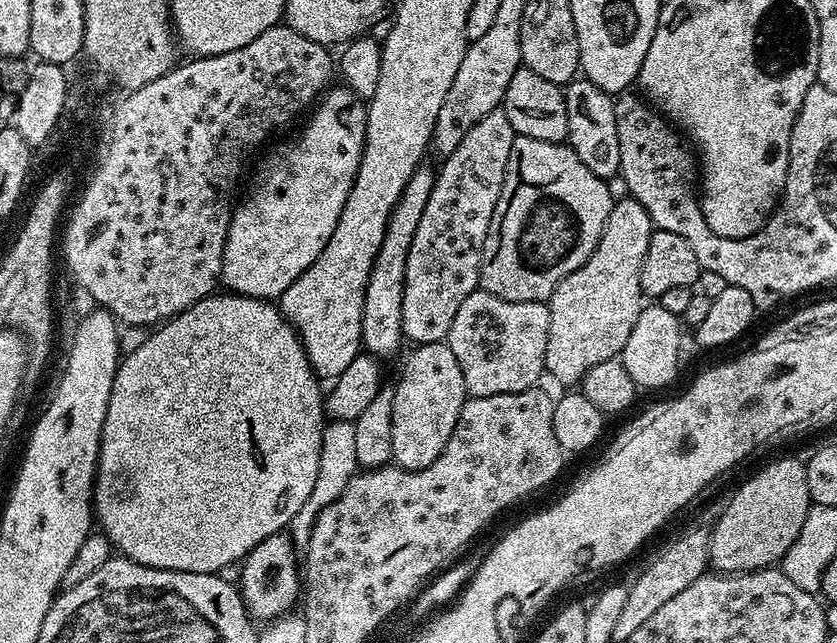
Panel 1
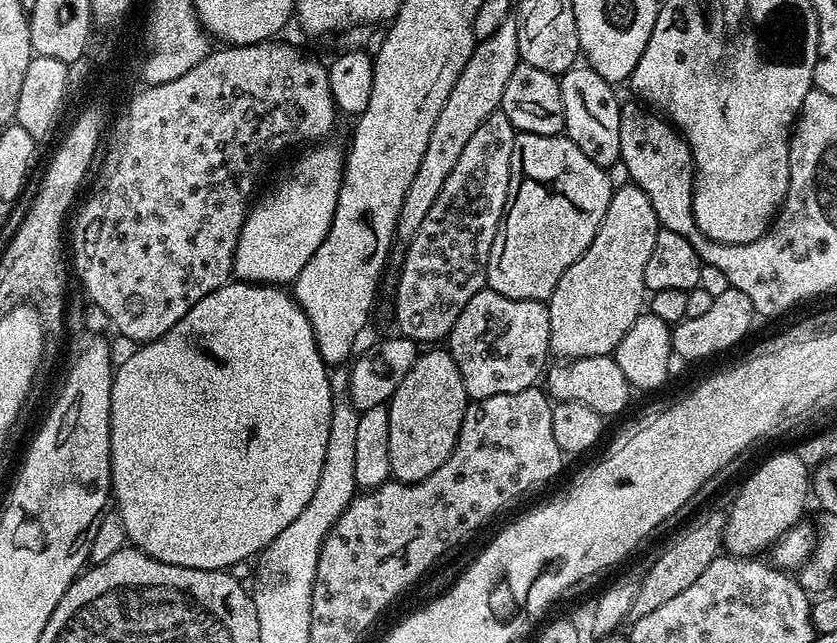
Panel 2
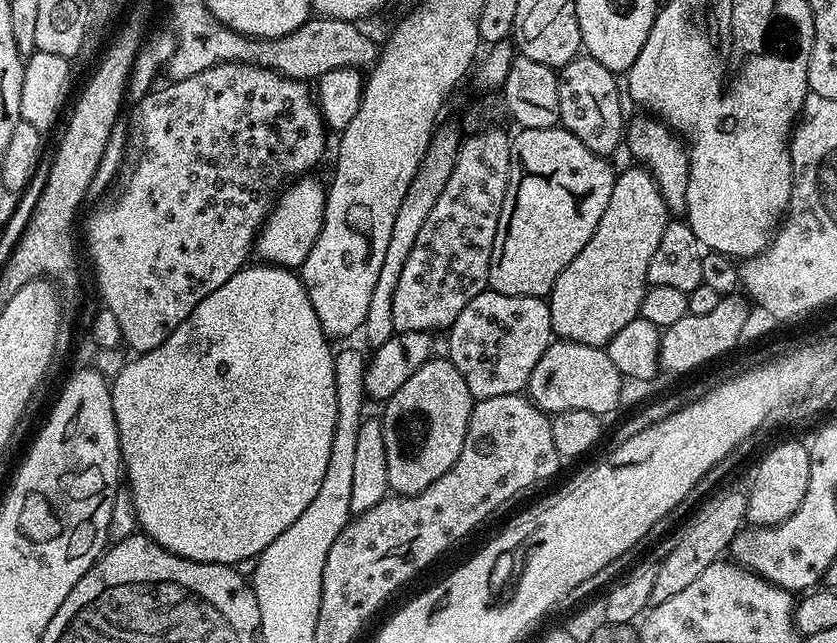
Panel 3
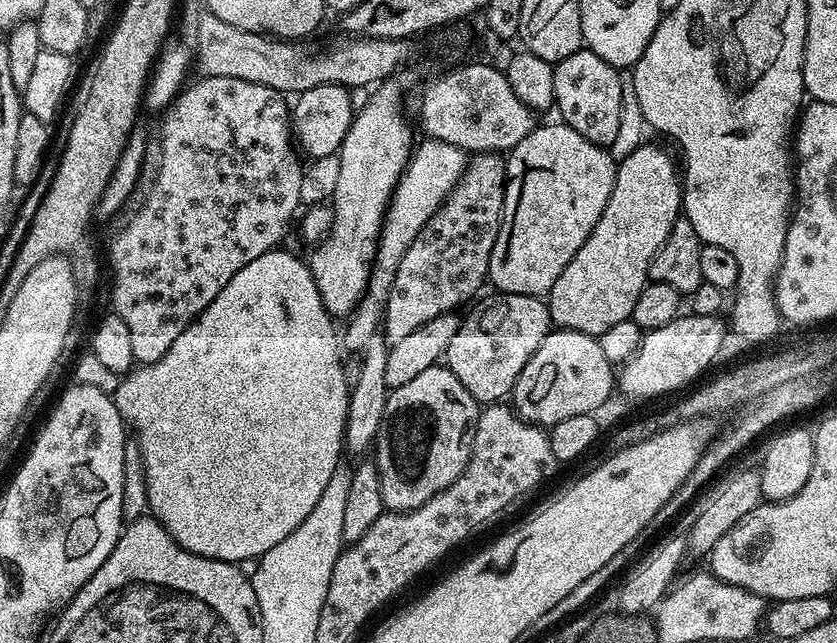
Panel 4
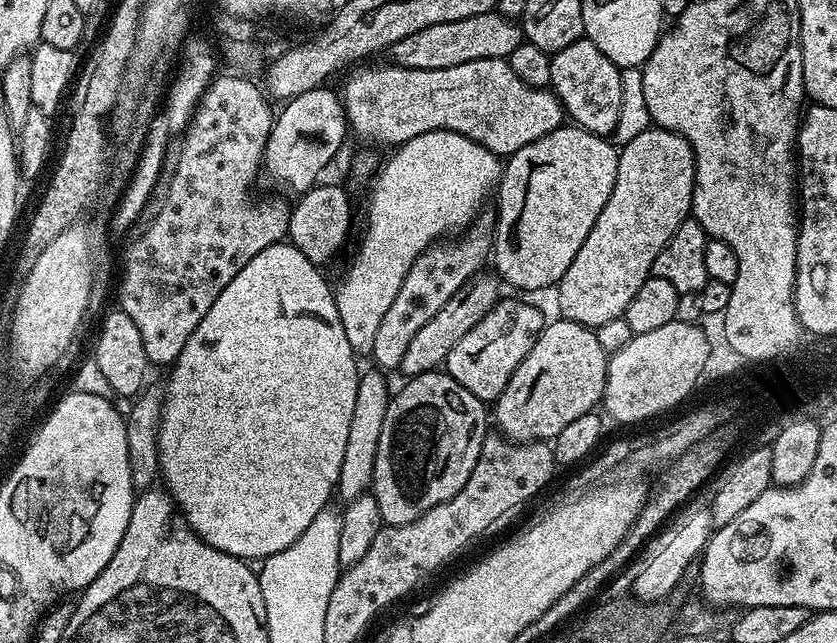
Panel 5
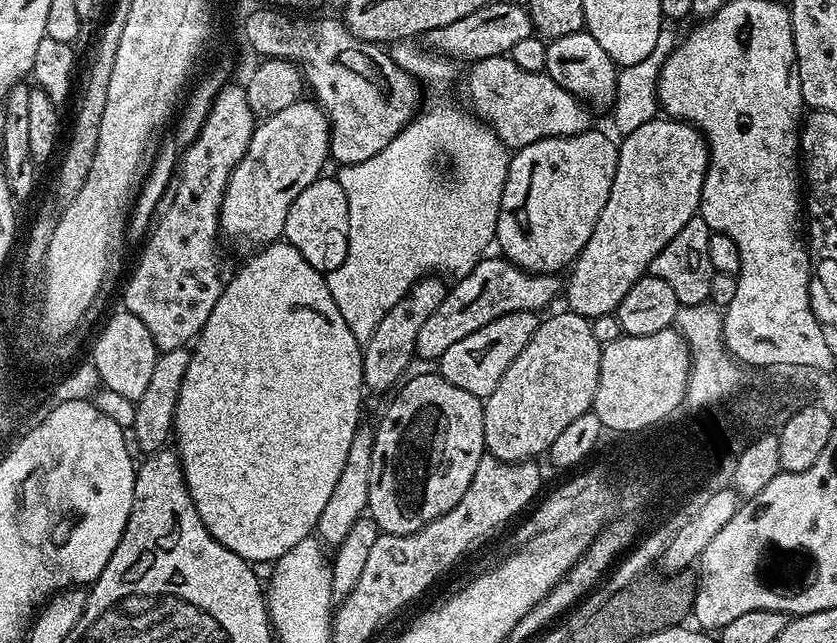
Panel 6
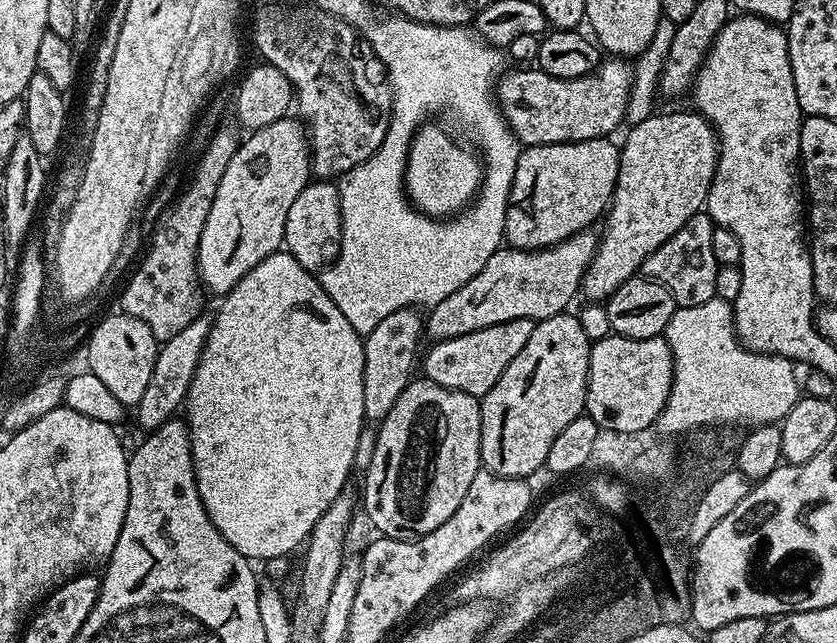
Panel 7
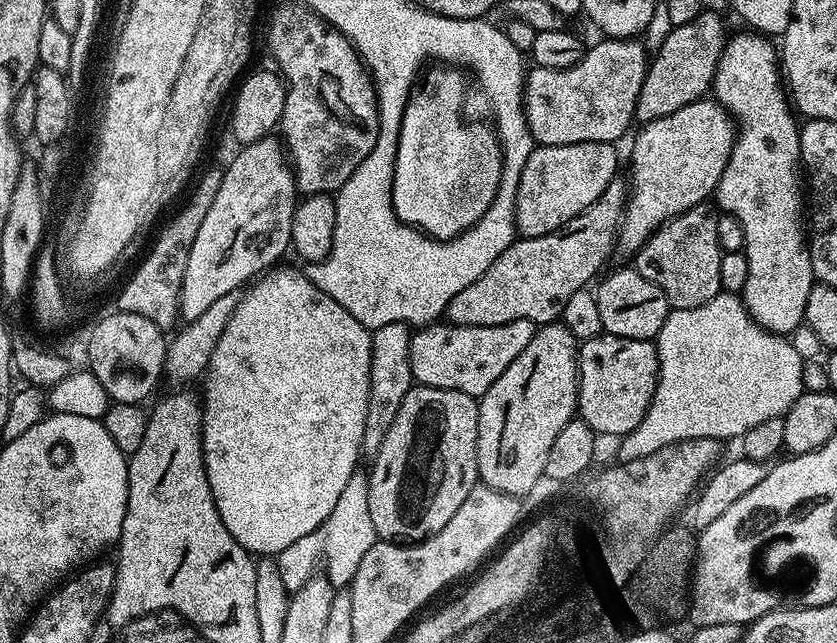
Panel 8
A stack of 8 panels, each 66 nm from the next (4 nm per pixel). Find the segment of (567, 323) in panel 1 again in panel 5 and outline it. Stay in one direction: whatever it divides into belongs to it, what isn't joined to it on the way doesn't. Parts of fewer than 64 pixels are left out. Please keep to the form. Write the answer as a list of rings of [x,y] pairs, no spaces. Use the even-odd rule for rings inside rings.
[[[665,128],[642,130],[638,138],[619,149],[618,178],[614,190],[598,214],[598,222],[586,234],[582,250],[574,254],[570,270],[555,285],[559,315],[593,330],[623,317],[630,298],[652,275],[654,258],[670,242],[674,230],[689,219],[696,185],[696,163],[690,142]]]

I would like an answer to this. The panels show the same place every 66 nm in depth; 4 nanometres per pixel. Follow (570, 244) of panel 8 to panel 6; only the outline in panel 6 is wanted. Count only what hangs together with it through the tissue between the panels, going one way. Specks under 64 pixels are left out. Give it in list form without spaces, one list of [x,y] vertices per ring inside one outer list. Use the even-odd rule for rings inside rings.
[[[489,255],[487,258],[479,260],[474,266],[474,270],[470,270],[470,274],[459,277],[453,283],[456,285],[453,288],[451,285],[445,291],[438,310],[434,310],[434,314],[430,314],[430,318],[426,318],[425,324],[422,325],[422,330],[418,330],[416,356],[419,359],[432,360],[432,362],[439,361],[440,356],[446,354],[446,350],[450,350],[450,346],[454,346],[454,342],[459,342],[462,338],[467,338],[470,334],[474,334],[474,330],[482,330],[482,326],[494,322],[494,318],[502,318],[511,312],[539,313],[540,308],[546,307],[559,292],[561,295],[562,280],[559,275],[527,272],[526,269],[519,268],[517,264],[512,264],[505,260],[503,255],[495,255]]]

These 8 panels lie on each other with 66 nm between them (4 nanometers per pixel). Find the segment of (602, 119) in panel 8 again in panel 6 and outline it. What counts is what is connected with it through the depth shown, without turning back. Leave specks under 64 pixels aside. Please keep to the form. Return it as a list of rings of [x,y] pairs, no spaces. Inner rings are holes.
[[[511,55],[477,60],[469,68],[472,69],[464,80],[467,107],[509,150],[525,148],[542,138],[573,136],[593,127],[593,113],[577,96],[570,94],[570,90],[562,90],[544,72],[522,70]]]

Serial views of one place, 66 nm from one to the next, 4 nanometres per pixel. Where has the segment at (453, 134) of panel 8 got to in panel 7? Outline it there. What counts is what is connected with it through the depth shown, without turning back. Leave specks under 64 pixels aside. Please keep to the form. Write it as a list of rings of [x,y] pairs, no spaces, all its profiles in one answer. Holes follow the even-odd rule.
[[[432,123],[421,126],[412,140],[404,171],[404,190],[417,212],[433,218],[451,218],[463,213],[475,201],[484,183],[486,168],[475,151],[467,152]]]

